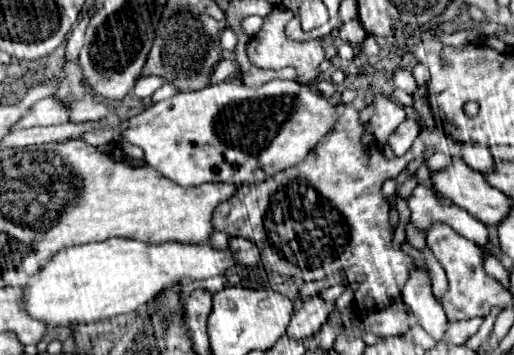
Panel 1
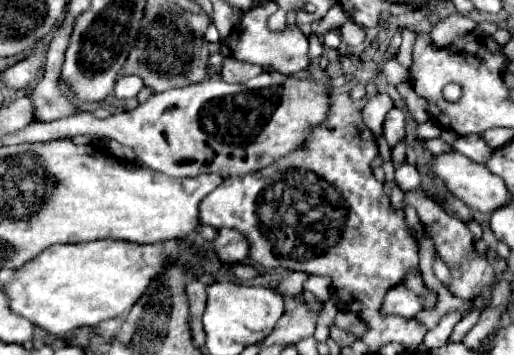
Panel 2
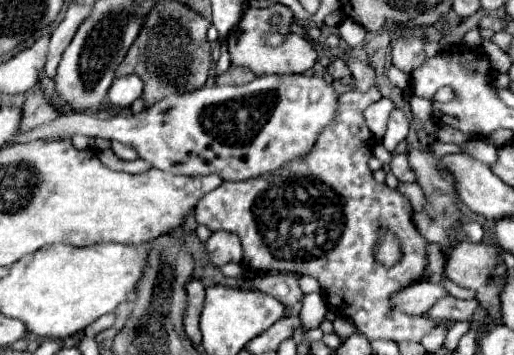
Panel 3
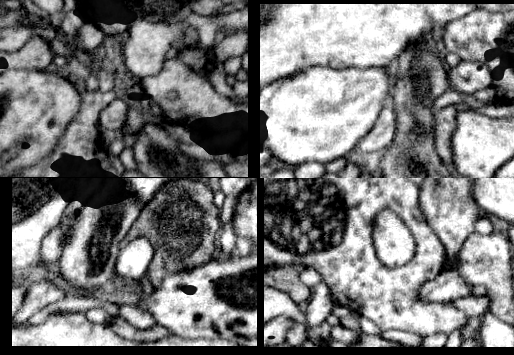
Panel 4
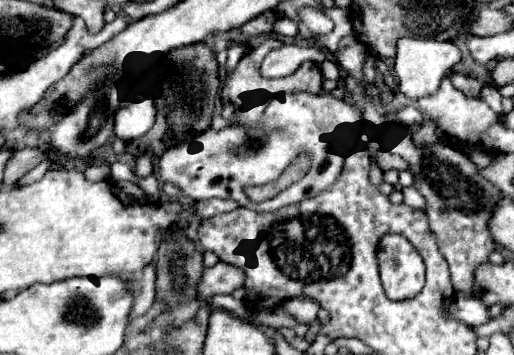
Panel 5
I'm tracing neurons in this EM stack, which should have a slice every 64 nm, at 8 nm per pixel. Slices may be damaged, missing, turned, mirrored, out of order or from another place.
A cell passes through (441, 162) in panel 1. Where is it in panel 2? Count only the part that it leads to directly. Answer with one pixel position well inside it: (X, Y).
(436, 147)

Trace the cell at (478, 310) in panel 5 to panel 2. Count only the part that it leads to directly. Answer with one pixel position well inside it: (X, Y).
(401, 302)

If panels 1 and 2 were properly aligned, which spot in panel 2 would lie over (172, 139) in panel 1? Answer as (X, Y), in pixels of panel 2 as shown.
(161, 135)

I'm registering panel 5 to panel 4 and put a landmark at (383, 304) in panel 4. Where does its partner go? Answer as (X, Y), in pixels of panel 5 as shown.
(389, 332)

